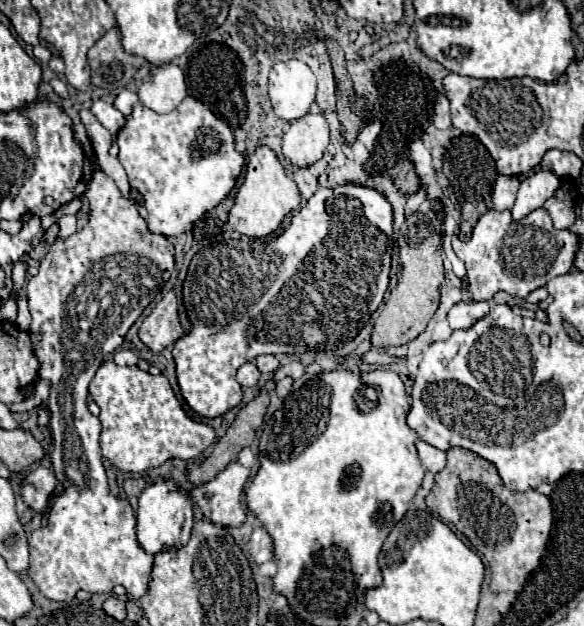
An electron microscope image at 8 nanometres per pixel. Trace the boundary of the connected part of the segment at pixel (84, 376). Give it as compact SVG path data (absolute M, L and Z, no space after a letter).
M95 170L85 194L89 200L89 222L83 226L83 230L71 234L69 238L57 238L47 256L41 260L39 272L27 284L29 312L33 316L31 338L41 362L39 376L51 382L51 396L47 400L51 410L49 426L53 434L51 464L63 486L63 492L55 494L49 502L47 524L37 528L29 538L29 576L43 596L61 602L71 602L77 590L107 594L117 584L125 586L133 598L141 598L147 590L153 556L149 556L137 544L137 520L131 504L123 498L111 496L109 492L99 450L101 422L87 410L87 388L103 358L121 346L127 330L153 302L161 282L165 282L173 272L173 244L165 236L153 234L147 228L147 222L141 218L135 204L121 196L113 178L101 170Z

